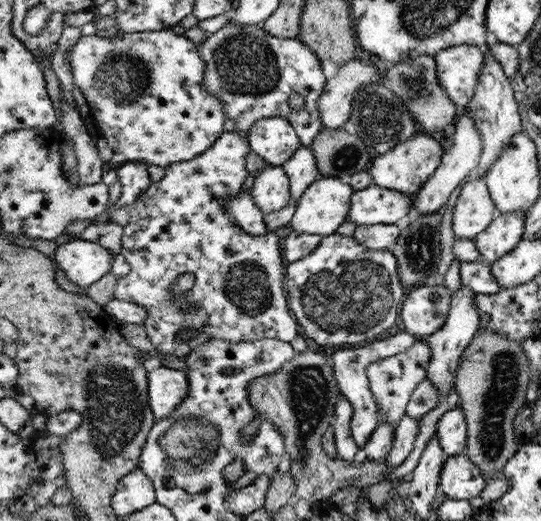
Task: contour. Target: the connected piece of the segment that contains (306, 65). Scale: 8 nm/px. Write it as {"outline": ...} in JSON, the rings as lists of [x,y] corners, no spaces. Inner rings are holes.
{"outline":[[[230,21],[220,31],[204,39],[204,43],[198,47],[207,65],[206,88],[226,106],[226,113],[233,123],[234,131],[248,132],[257,120],[278,116],[290,121],[303,146],[311,146],[323,129],[319,101],[328,82],[322,73],[320,58],[309,45],[296,38],[277,38],[259,25],[239,26]],[[294,92],[304,95],[306,99],[301,112],[294,112],[288,104],[288,97]]]}

